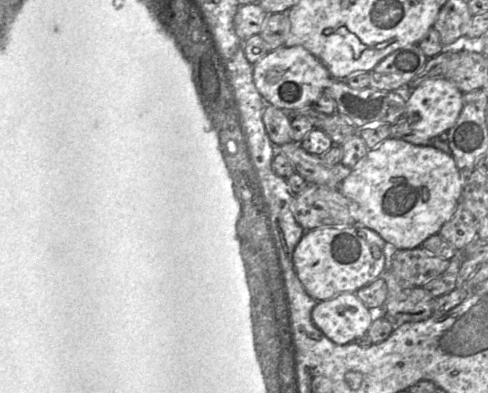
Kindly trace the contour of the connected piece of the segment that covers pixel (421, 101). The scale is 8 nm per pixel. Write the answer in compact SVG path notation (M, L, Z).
M444 76L423 81L407 97L405 117L409 120L413 133L419 137L434 139L446 133L457 121L463 107L463 92Z

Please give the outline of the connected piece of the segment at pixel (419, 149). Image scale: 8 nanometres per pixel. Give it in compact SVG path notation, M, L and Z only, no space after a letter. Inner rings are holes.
M387 138L351 169L342 181L339 191L350 200L350 213L356 224L377 232L393 250L421 247L429 237L438 234L441 227L453 216L461 200L464 175L451 154L432 145L415 145L401 138Z

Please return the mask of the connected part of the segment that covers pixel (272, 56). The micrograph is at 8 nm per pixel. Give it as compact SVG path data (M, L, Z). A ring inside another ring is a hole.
M281 46L269 51L253 69L255 86L264 101L285 112L311 105L318 100L331 78L323 63L302 46Z

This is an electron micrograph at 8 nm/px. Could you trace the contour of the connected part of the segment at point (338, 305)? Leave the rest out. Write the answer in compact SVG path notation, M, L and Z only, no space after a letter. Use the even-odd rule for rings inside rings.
M344 292L330 300L318 301L312 310L312 319L332 342L346 345L368 332L374 311L355 293Z

